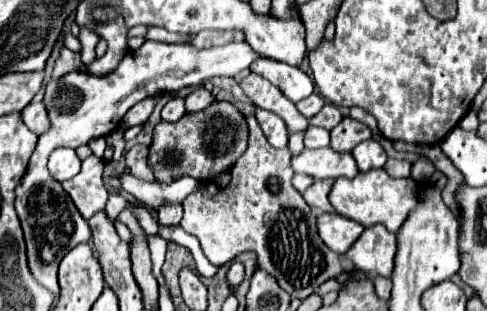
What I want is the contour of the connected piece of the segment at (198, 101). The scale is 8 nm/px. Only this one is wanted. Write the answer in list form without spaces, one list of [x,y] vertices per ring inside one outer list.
[[[200,86],[192,94],[188,94],[184,100],[186,100],[186,110],[188,112],[198,112],[198,110],[204,110],[208,104],[212,104],[214,96],[204,86]]]

